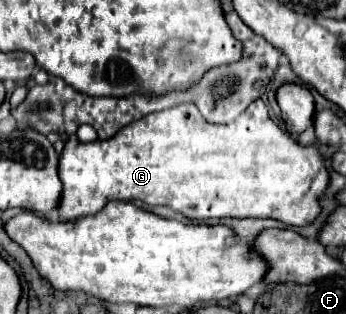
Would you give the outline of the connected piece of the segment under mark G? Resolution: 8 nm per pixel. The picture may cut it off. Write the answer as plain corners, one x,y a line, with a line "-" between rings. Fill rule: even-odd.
254,100
234,122
224,126
204,122
194,104
182,104
148,114
108,140
84,144
76,134
70,134
60,154
58,176
62,180
62,194
56,206
60,220
96,214
108,200
142,200
150,206
170,206
190,220
276,218
290,226
306,226
318,216
316,198
324,194
324,186
330,180
320,152
314,146
300,146
292,134
274,124
262,100

